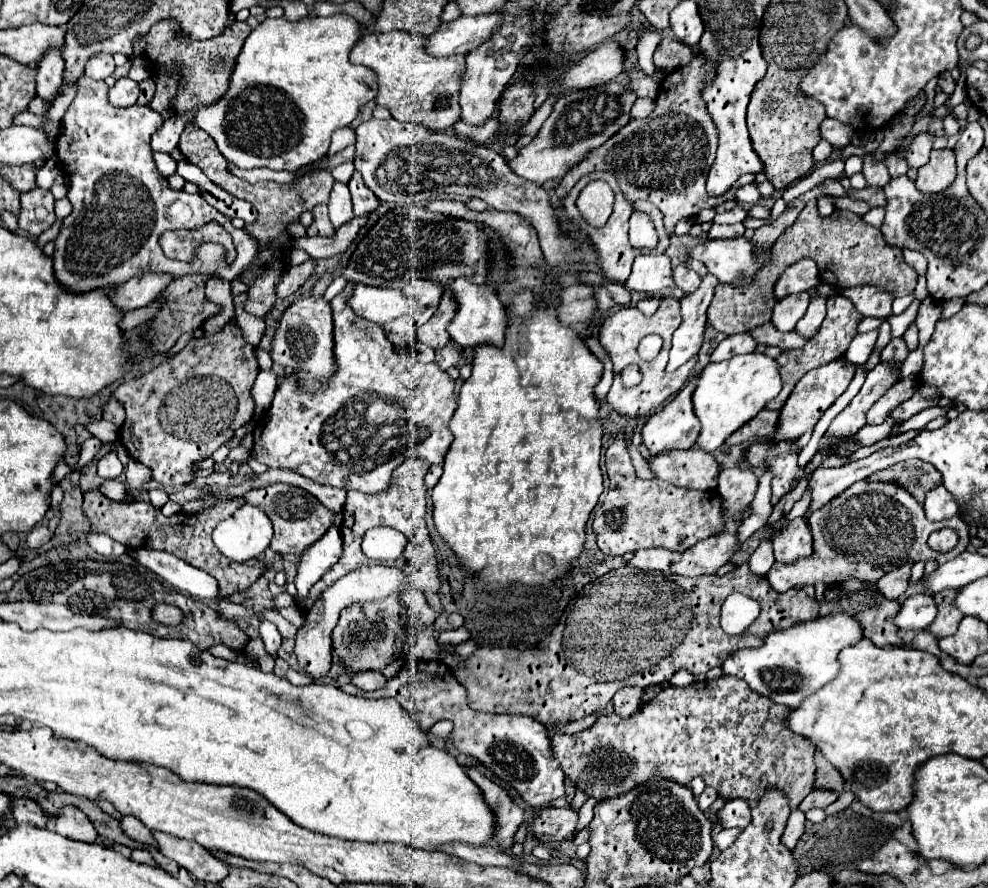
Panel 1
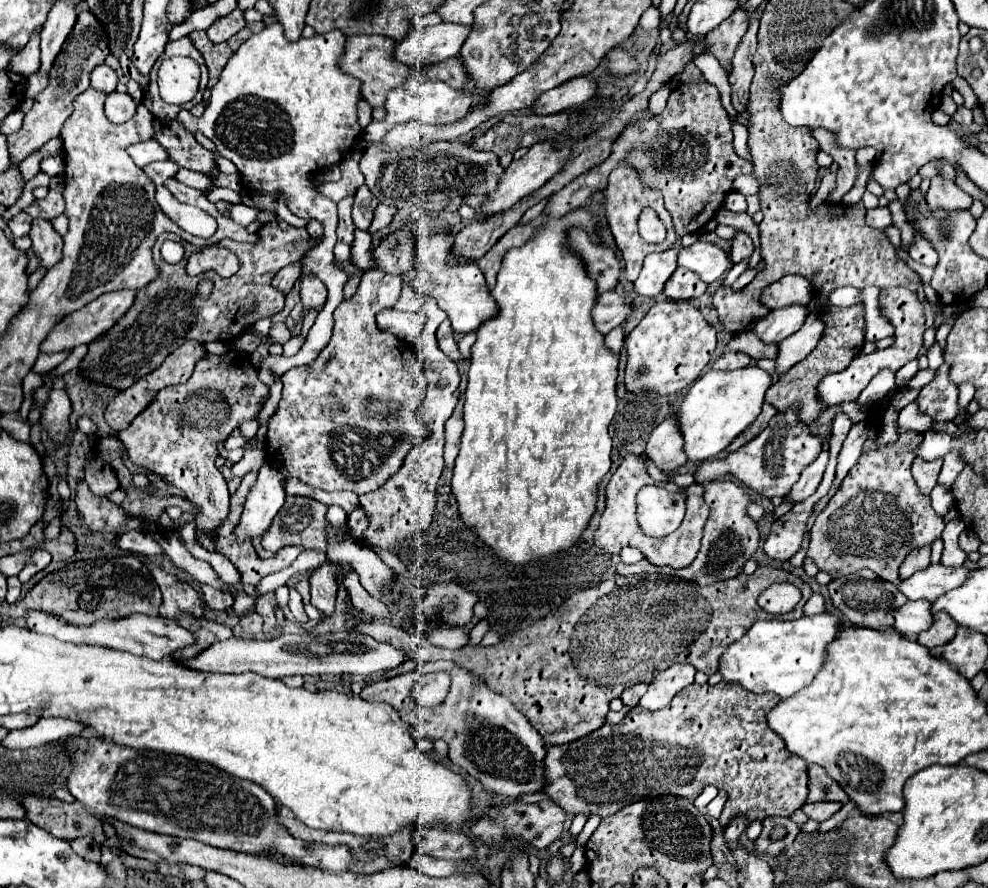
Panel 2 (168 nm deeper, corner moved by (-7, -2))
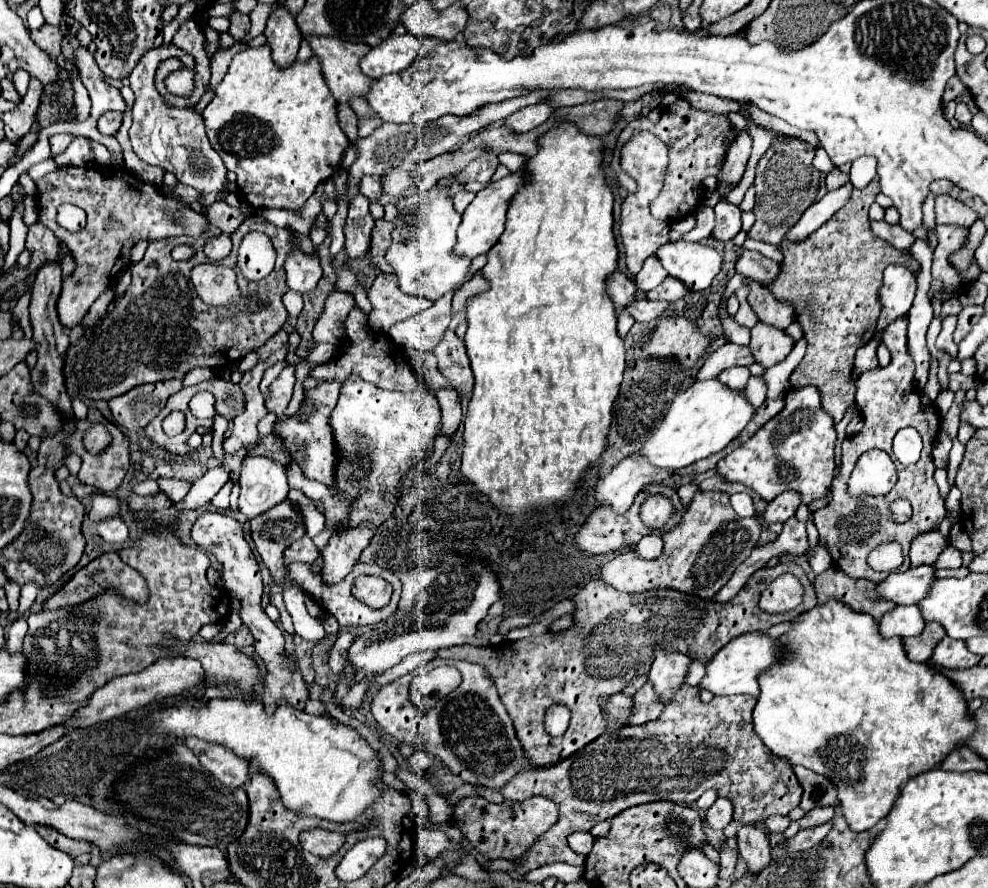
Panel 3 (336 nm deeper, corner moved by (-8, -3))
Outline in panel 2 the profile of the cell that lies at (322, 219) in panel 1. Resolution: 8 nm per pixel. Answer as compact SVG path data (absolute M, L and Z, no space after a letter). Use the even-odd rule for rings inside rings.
M279 217L269 221L259 231L257 245L225 239L225 247L239 255L241 267L229 279L223 279L219 275L211 277L215 279L215 291L207 301L201 301L197 295L193 295L195 287L191 287L191 277L185 273L185 263L191 255L191 243L179 239L185 245L185 257L179 263L169 265L159 253L159 247L165 241L165 237L179 239L173 233L163 233L157 237L153 245L153 259L161 267L161 275L145 289L137 291L135 305L129 309L127 315L123 315L121 323L115 323L115 327L109 329L103 339L89 343L89 353L79 365L85 377L115 389L127 389L139 377L155 371L165 361L165 357L187 339L197 339L199 343L227 343L237 339L251 323L263 317L271 317L283 309L285 295L271 287L273 275L279 269L301 259L303 251L315 247L317 243L317 239L313 239L305 227L291 227ZM177 273L181 273L181 277L177 277ZM251 309L255 309L255 313L251 313Z

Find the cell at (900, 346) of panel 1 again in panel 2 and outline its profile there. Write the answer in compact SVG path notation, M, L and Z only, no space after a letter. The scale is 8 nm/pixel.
M932 369L919 370L909 381L905 381L905 387L903 389L907 389L907 391L911 391L911 389L921 389L925 383L929 383L929 379L933 379L936 371Z

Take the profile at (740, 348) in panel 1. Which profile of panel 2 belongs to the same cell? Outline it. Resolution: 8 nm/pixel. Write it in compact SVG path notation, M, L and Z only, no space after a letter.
M731 351L731 353L721 355L721 357L713 363L713 369L739 369L739 367L747 367L747 365L751 365L751 363L753 363L753 359L751 359L749 355Z

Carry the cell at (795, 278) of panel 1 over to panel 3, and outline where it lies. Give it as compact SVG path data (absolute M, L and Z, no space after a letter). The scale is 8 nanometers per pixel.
M746 278L744 284L750 288L748 302L760 322L770 324L778 330L784 330L794 322L794 310L790 308L790 304L780 304L780 301L774 300L770 290L760 284L754 284L754 280L750 278Z

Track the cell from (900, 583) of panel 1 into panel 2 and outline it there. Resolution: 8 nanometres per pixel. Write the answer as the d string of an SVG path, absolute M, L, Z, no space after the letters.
M921 547L913 551L913 555L909 555L909 559L905 559L905 563L899 567L899 579L905 581L915 571L923 571L925 567L929 567L929 557L931 557L931 547Z

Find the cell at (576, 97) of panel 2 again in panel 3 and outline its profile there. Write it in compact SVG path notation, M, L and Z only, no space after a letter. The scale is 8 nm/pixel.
M534 104L534 106L526 106L518 112L514 112L512 116L508 116L504 120L504 126L510 128L512 132L520 134L520 132L530 132L532 128L540 126L542 122L546 122L552 114L552 108L548 104Z

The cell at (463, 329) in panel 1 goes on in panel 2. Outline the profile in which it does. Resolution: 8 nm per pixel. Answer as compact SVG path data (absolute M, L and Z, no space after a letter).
M421 219L413 223L413 231L417 233L417 253L415 253L415 291L419 295L431 295L437 299L439 307L447 313L453 331L459 335L475 333L487 319L499 315L497 301L487 287L485 275L481 273L477 263L455 263L447 265L451 251L451 243L445 239L447 223L441 219Z

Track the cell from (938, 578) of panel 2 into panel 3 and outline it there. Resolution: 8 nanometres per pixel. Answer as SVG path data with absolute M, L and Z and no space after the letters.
M918 566L906 572L892 572L886 580L876 586L878 598L894 604L918 604L922 596L926 596L926 588L934 582L934 568L932 566Z

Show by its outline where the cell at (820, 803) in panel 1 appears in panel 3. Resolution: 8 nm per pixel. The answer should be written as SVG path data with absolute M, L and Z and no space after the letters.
M830 806L814 808L814 810L810 810L802 820L798 820L798 824L800 824L802 830L804 830L804 828L816 828L816 826L820 826L820 824L830 822L832 816L834 816L834 808L830 808Z

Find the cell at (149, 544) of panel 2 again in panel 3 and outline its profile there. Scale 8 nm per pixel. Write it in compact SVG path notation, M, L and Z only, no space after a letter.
M106 518L106 520L100 520L98 526L96 526L98 534L106 540L106 542L112 542L112 544L124 544L128 540L128 528L126 524L120 520L120 518Z

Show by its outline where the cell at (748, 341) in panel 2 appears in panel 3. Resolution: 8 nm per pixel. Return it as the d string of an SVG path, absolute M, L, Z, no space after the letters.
M726 342L722 348L712 352L702 368L696 372L696 380L710 380L718 378L718 374L732 366L750 366L754 364L754 358L750 356L750 350L732 342Z

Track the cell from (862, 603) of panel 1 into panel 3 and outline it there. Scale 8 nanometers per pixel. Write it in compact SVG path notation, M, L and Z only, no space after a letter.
M832 564L828 570L816 576L814 590L818 596L818 602L826 602L830 598L842 600L856 612L870 614L876 622L894 608L894 604L886 604L878 600L878 594L874 592L876 584L870 580L854 580L848 574L844 574L836 564Z

